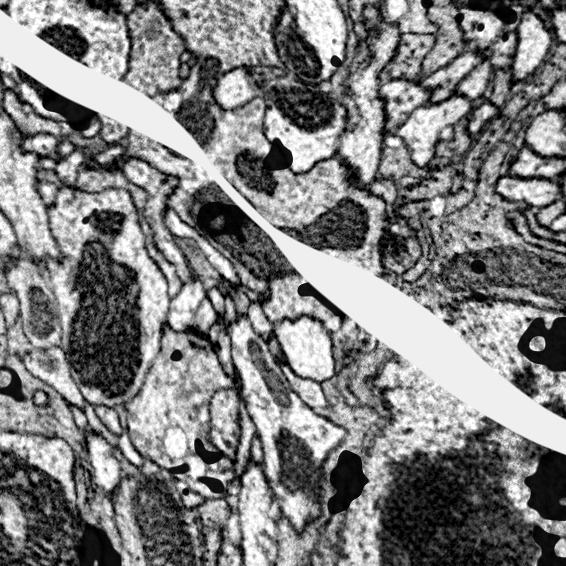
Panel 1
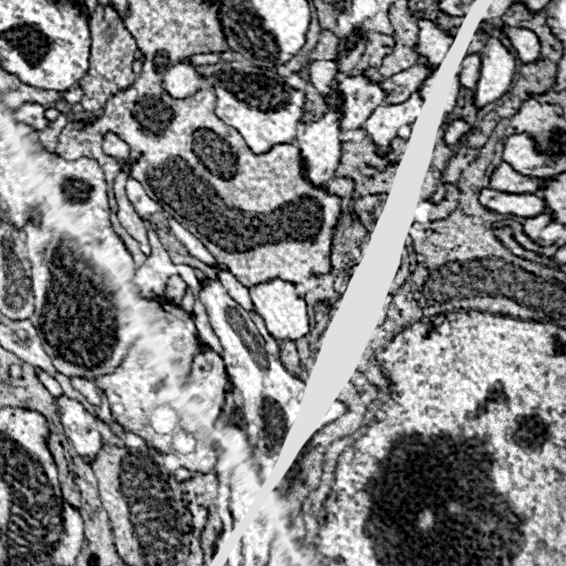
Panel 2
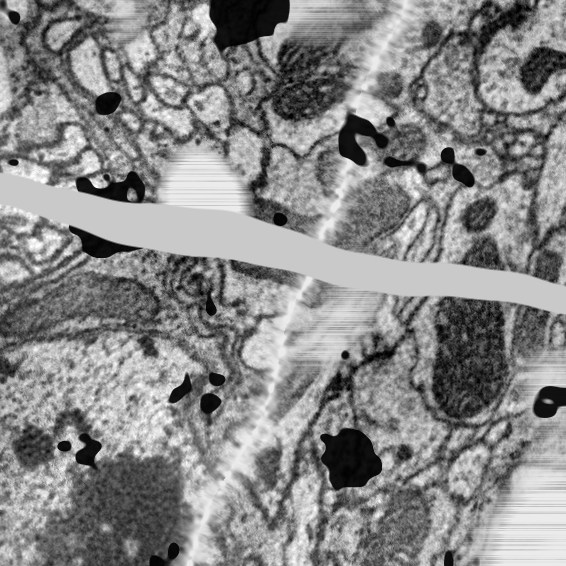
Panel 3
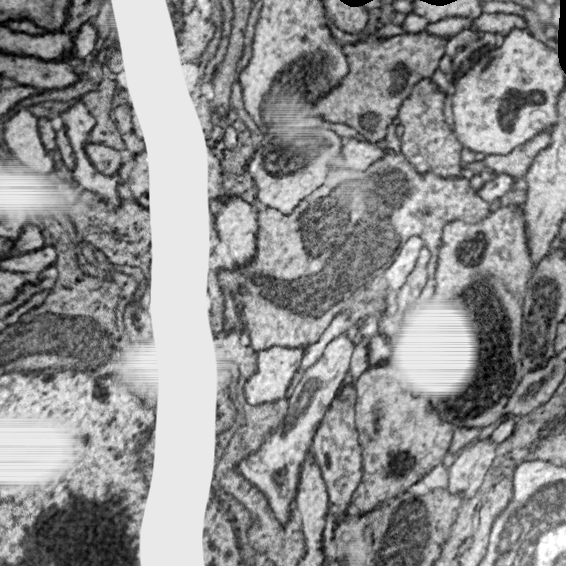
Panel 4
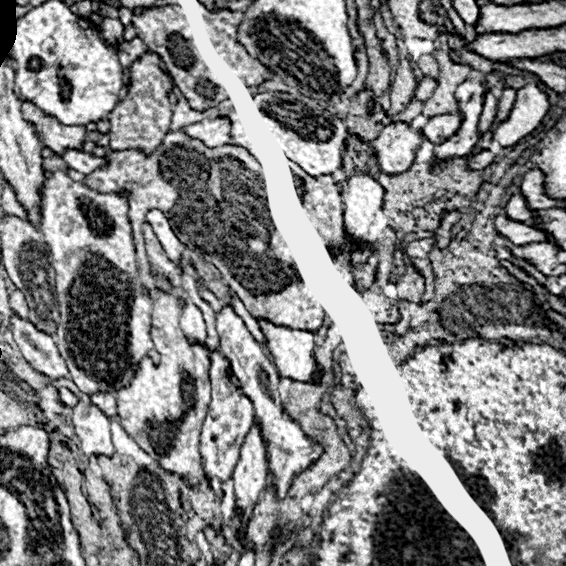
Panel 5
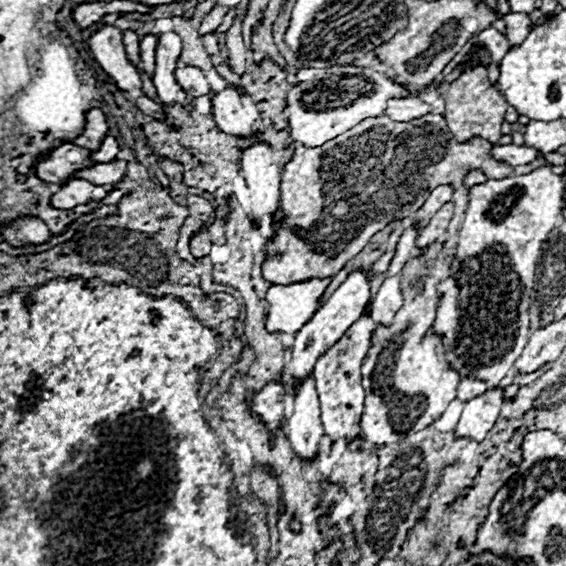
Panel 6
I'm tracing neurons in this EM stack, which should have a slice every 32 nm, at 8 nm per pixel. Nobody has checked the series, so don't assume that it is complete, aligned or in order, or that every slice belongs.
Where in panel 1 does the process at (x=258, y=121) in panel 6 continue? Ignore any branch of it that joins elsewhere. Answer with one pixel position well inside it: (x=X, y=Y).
(x=403, y=98)

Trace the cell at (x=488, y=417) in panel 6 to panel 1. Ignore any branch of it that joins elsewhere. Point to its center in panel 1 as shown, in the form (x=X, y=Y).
(x=106, y=469)

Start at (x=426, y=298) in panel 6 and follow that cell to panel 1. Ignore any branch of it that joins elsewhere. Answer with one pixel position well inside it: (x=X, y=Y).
(x=170, y=417)

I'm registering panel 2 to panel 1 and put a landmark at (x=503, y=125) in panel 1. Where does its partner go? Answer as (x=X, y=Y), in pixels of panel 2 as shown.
(x=481, y=141)

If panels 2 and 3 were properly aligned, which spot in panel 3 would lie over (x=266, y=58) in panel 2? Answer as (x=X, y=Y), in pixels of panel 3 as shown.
(x=290, y=71)

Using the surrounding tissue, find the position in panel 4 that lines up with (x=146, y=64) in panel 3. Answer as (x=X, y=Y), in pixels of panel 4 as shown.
(x=79, y=130)

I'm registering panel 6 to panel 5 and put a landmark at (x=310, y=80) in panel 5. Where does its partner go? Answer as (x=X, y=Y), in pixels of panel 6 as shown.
(x=325, y=51)

